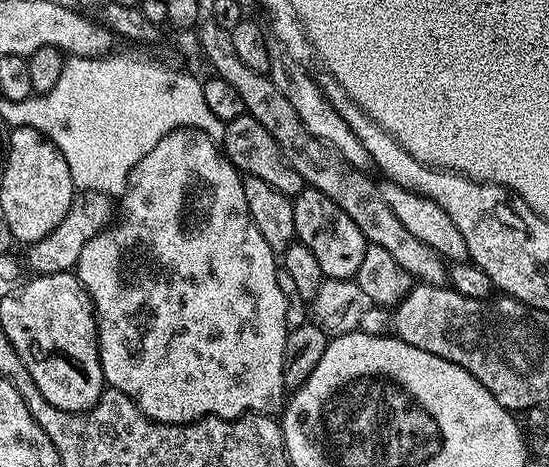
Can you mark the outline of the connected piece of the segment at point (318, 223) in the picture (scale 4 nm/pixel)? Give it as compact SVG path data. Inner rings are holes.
M304 186L302 193L293 199L293 225L298 242L313 253L317 265L321 265L321 273L329 279L354 279L357 269L361 269L361 260L365 257L367 239L353 225L353 217L337 205L337 201L329 201L325 193Z

